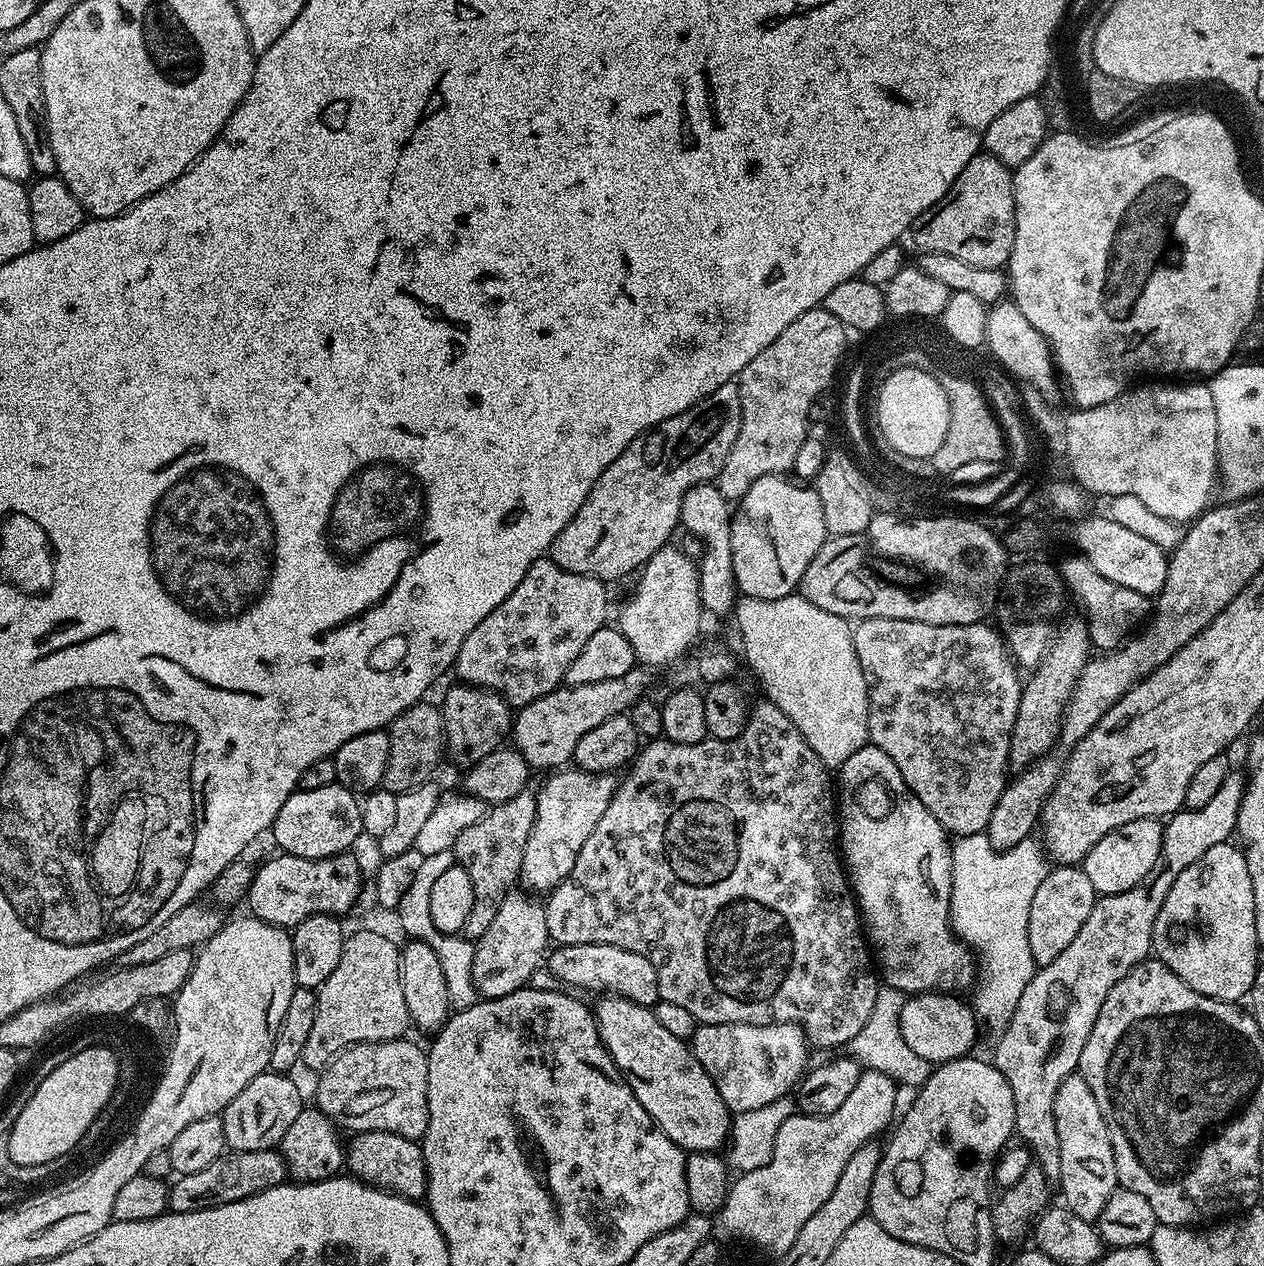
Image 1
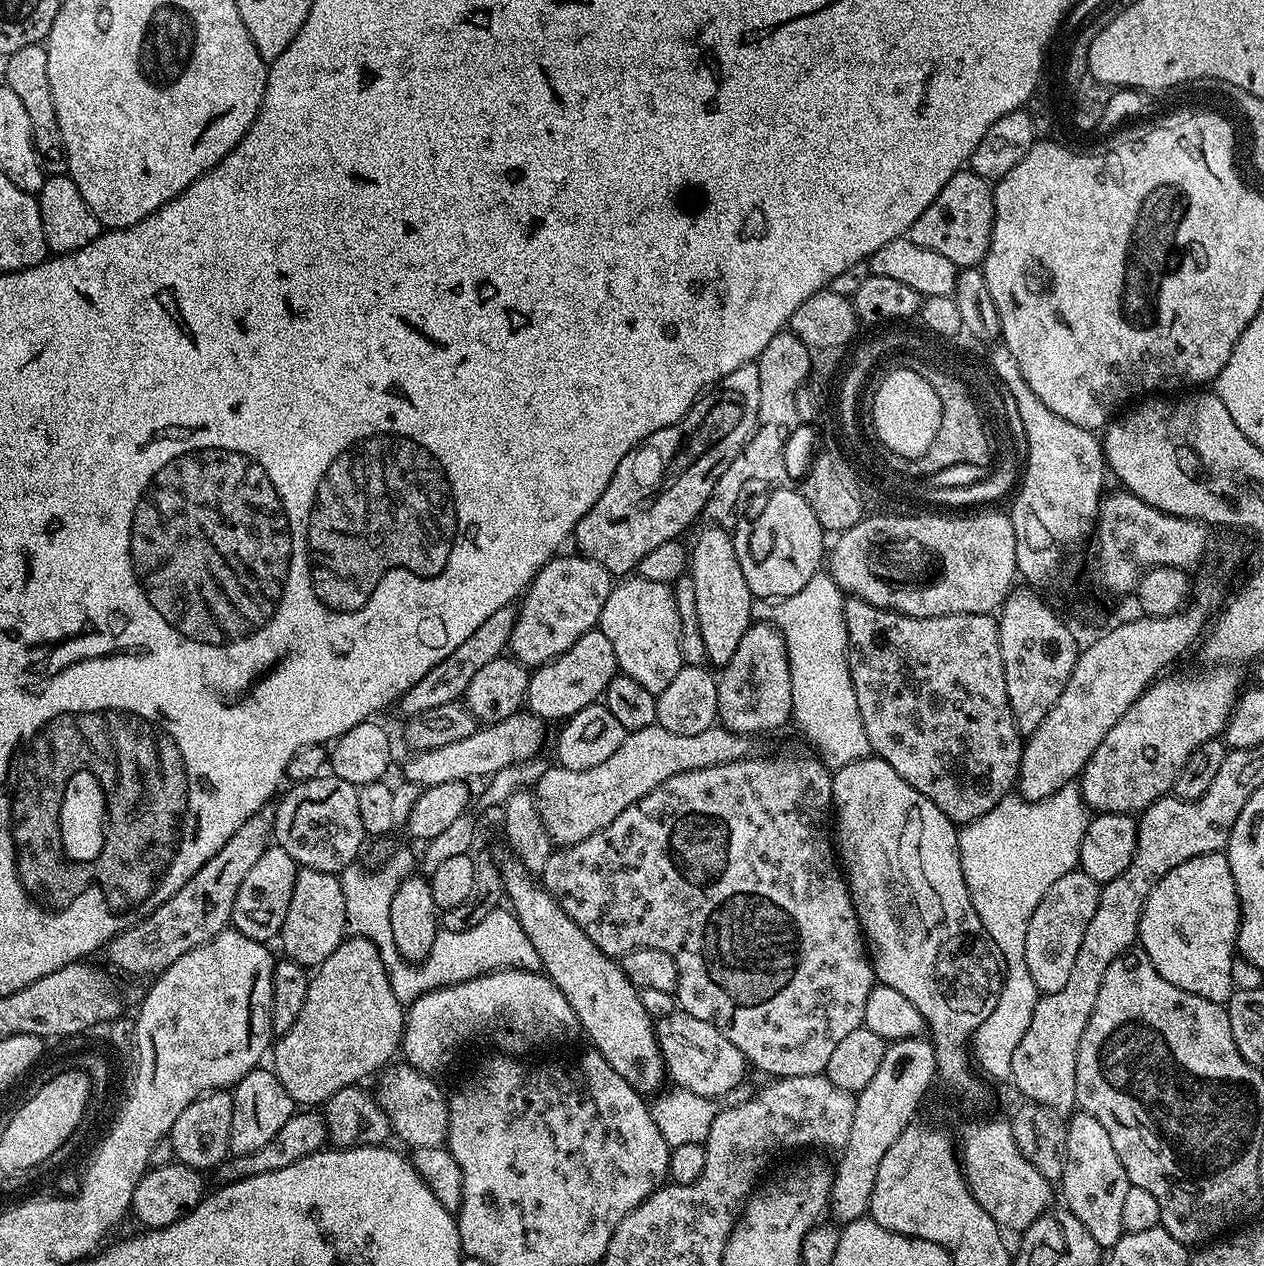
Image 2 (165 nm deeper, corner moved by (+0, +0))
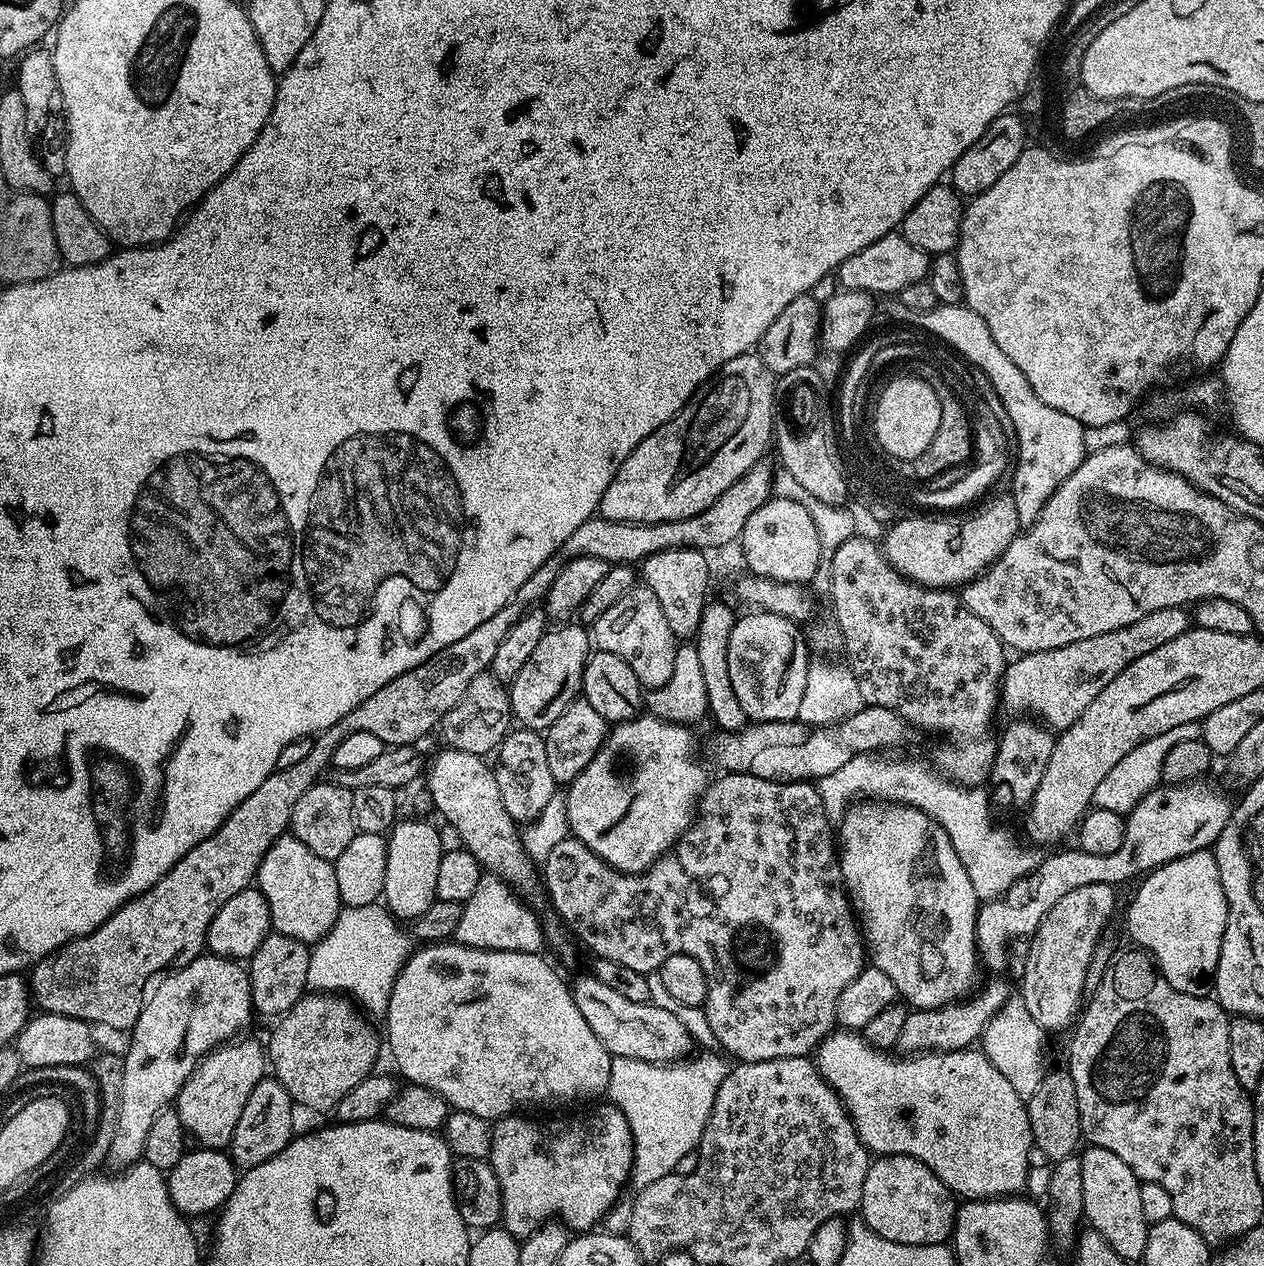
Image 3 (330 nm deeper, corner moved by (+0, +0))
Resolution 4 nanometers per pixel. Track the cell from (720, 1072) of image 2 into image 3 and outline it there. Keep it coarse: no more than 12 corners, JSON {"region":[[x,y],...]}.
{"region":[[595,974],[570,987],[612,1057],[685,1059],[692,1036],[670,1009],[630,1002]]}

